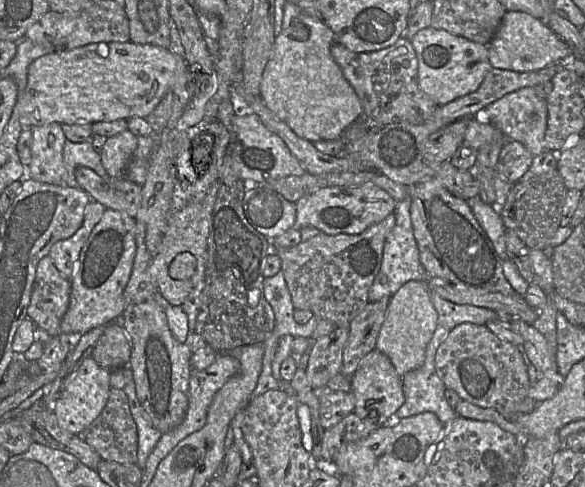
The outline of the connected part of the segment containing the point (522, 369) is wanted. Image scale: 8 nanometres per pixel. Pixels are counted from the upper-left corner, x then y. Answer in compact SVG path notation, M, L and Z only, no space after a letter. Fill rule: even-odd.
M461 323L451 330L436 353L436 371L447 388L455 390L463 400L484 408L493 408L507 419L532 412L538 404L529 396L531 382L527 366L518 347L491 331L486 325Z

